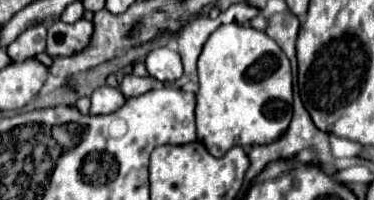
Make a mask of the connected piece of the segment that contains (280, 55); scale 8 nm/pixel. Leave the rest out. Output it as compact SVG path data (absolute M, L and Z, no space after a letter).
M223 24L219 26L203 46L199 56L199 92L197 92L197 138L205 144L205 148L221 158L233 146L245 144L271 144L279 138L289 122L291 122L291 106L293 106L293 76L291 64L279 44L269 38L265 32L259 32L251 26L239 24Z

